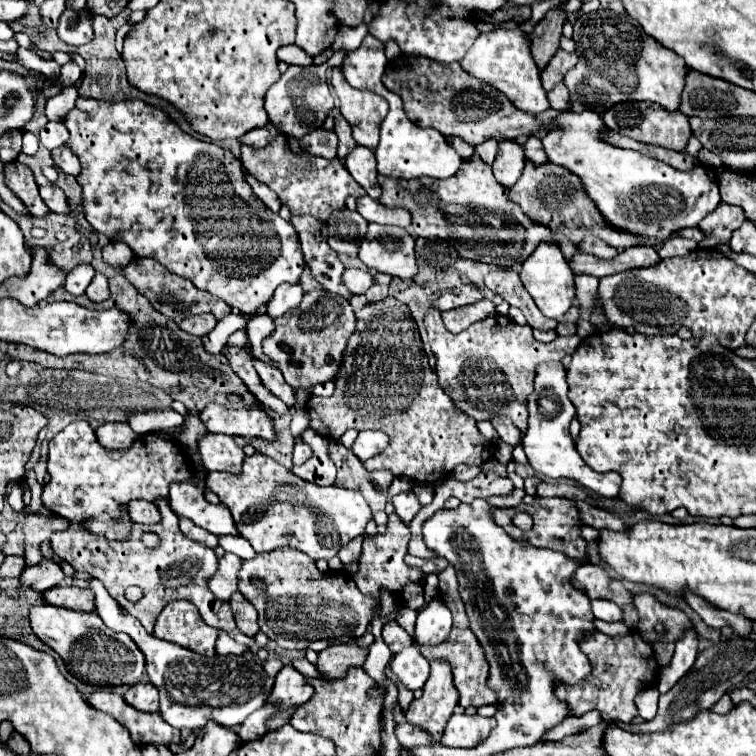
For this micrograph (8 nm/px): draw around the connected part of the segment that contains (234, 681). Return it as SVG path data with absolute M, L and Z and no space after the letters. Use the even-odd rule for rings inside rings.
M91 578L91 590L95 592L95 604L97 614L101 620L115 632L125 632L135 640L139 650L145 656L145 670L149 680L159 690L159 712L167 724L173 728L189 728L199 730L209 720L215 720L223 724L225 728L241 724L251 712L263 708L269 700L271 688L275 680L265 674L263 666L255 660L245 660L243 656L199 656L195 652L189 652L187 648L181 648L179 644L171 644L167 640L159 640L145 632L145 628L139 624L137 618L129 616L115 600L111 600L109 592L103 588L103 584L95 578ZM195 660L199 660L199 668L195 668Z

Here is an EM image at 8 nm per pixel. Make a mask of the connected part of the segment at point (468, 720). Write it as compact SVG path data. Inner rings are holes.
M453 714L447 722L445 734L441 738L443 746L455 748L473 748L475 744L483 742L495 726L495 718L485 716L467 716L467 714Z

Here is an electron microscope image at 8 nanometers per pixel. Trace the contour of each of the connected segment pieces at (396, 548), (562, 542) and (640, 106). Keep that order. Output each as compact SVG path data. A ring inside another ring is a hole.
M389 514L389 524L387 524L387 532L383 536L367 536L363 542L363 552L359 556L359 572L353 576L355 584L359 586L359 590L367 596L379 598L381 596L381 588L391 590L397 598L401 598L401 588L409 582L419 582L421 572L419 568L411 568L405 564L405 556L407 556L407 544L409 544L411 532L409 528L399 520L399 516Z
M539 498L533 502L533 504L519 504L515 508L495 508L491 510L491 518L505 528L507 534L511 534L511 538L515 540L525 540L529 542L531 546L537 546L537 548L549 548L549 550L557 550L557 552L563 552L565 556L571 556L571 558L579 558L579 562L585 562L587 558L587 542L583 540L581 536L581 518L579 518L579 508L573 500L565 500L565 498ZM517 512L527 512L533 516L533 528L529 532L523 532L519 530L517 526L513 526L511 518L517 514Z
M623 102L623 104L617 104L603 114L603 122L605 122L607 128L611 128L611 130L623 134L623 136L629 136L629 138L645 142L645 144L677 150L677 152L681 152L687 146L687 140L691 138L689 118L683 116L679 110L667 112L663 106L659 106L655 102Z

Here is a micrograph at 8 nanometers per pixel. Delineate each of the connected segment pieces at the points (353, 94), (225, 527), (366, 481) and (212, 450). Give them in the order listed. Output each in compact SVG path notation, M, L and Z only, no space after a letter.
M333 68L331 84L341 102L339 110L351 124L355 142L375 150L379 144L379 126L389 108L387 102L373 92L355 90L353 86L349 86L345 76L341 74L341 68Z
M193 466L191 468L193 478L189 482L181 484L171 484L171 510L177 516L193 520L197 526L209 530L215 536L237 536L237 528L233 522L233 516L227 506L219 504L213 506L205 502L203 490L205 490L205 474Z
M329 440L329 458L337 468L335 486L361 492L369 508L373 510L373 516L375 516L373 520L377 524L387 524L385 504L387 504L387 490L393 482L391 472L365 470L361 460L351 450L347 450L339 440Z
M207 434L199 442L199 452L201 452L201 458L203 458L203 466L209 472L213 472L213 470L231 472L231 474L241 472L245 452L235 440L231 440L231 436Z

